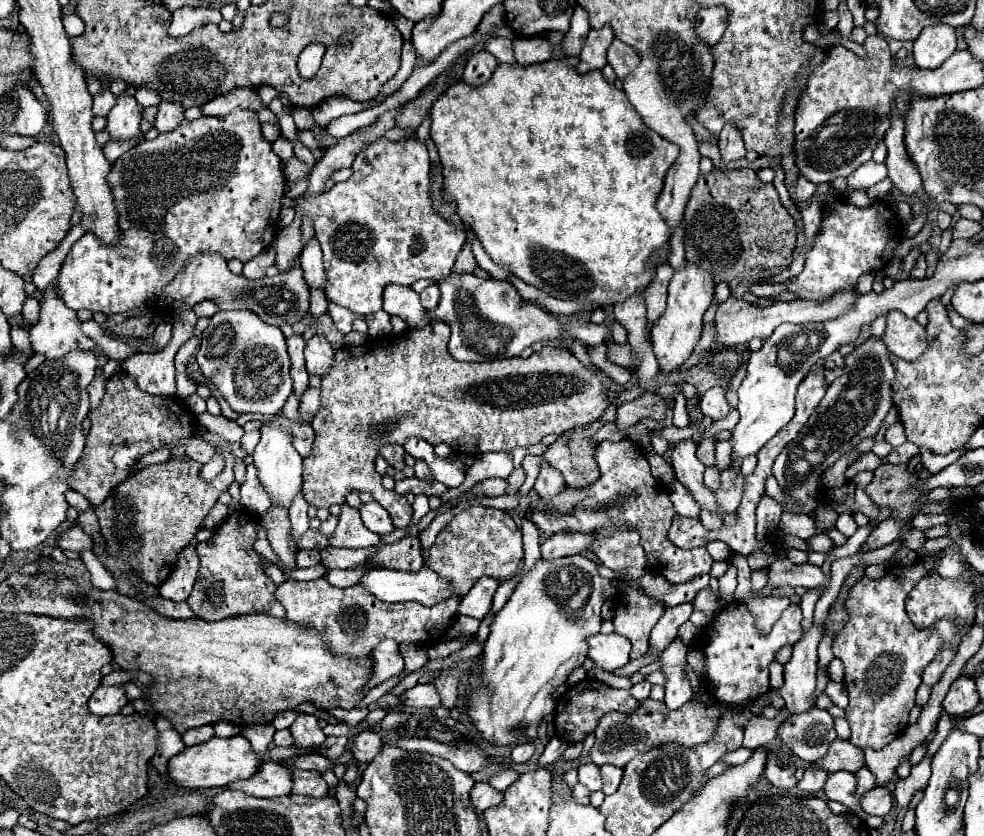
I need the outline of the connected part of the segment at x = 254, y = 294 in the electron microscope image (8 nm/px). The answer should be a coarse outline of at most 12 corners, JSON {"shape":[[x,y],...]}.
{"shape":[[216,253],[192,255],[164,289],[172,313],[214,301],[294,325],[308,311],[302,269],[256,281]]}

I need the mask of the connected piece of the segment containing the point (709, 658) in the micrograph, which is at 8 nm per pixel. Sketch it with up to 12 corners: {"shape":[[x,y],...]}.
{"shape":[[744,603],[717,615],[704,649],[710,695],[744,707],[770,691],[768,667],[802,637],[788,605],[758,635]]}

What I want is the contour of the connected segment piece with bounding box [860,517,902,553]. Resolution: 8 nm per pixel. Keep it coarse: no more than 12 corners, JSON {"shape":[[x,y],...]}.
{"shape":[[890,519],[872,531],[860,553],[892,543],[902,523]]}

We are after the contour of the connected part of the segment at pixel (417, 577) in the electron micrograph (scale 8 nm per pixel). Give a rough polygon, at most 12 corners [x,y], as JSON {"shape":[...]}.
{"shape":[[368,569],[358,581],[380,601],[436,605],[452,597],[446,579]]}

